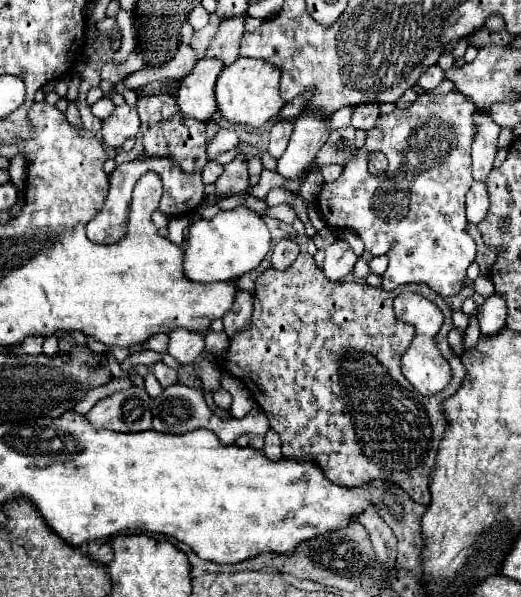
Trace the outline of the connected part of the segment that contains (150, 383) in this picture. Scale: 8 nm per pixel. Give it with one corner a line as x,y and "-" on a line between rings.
148,367
148,375
144,377
144,389
148,391
148,395
150,395
152,399
160,397
160,393
162,393
162,387
160,387
160,383
156,381
156,377
154,377
154,373
150,371
150,367

